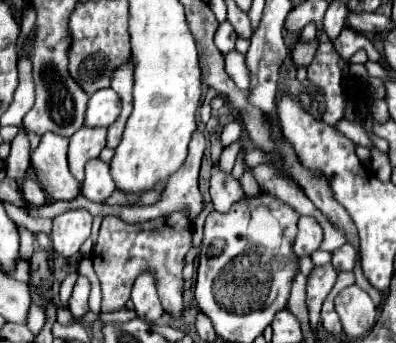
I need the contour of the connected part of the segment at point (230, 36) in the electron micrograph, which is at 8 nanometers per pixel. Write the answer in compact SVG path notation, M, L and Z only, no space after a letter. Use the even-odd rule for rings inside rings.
M228 21L220 23L220 27L218 27L216 35L214 35L216 47L226 55L226 53L230 53L230 51L234 49L234 41L236 41L236 31L234 31L234 27L232 27Z

